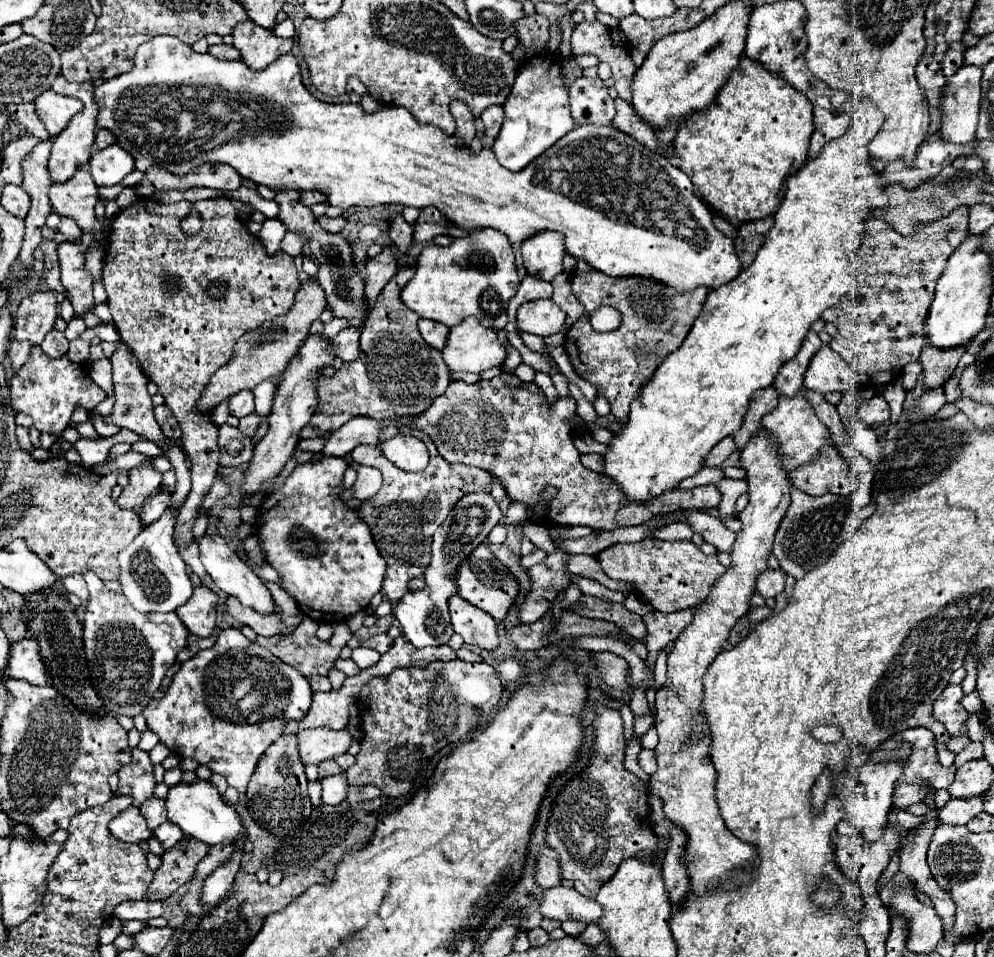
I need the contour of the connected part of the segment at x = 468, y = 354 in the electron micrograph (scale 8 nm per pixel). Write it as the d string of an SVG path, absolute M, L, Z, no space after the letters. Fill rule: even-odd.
M473 317L461 321L457 327L451 327L447 343L441 349L441 353L443 353L443 361L449 367L449 371L463 371L463 373L481 373L495 365L503 365L505 361L505 349L497 341L495 331L479 325L477 319Z

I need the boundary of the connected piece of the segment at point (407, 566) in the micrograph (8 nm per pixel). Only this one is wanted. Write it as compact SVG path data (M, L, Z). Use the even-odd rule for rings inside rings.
M433 443L427 445L431 461L421 473L409 473L395 467L383 453L379 445L357 445L351 453L361 465L377 467L383 473L383 487L369 503L359 507L359 515L371 527L375 545L383 559L387 561L387 573L383 579L383 593L389 601L399 603L405 593L409 593L409 581L423 577L429 565L429 543L437 527L447 519L453 503L469 491L491 491L491 473L469 467L469 465L449 465L439 455Z

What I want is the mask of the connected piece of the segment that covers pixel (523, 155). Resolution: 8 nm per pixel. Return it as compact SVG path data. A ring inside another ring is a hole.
M551 55L531 57L529 63L519 69L515 85L503 105L503 127L491 149L495 157L499 157L499 163L509 171L525 169L535 157L575 127L569 115L569 95L561 83L561 65L555 61L557 59ZM541 107L545 107L545 111Z

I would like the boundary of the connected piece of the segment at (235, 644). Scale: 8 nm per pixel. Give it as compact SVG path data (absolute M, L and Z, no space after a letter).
M223 629L211 649L199 651L173 675L169 689L161 699L153 699L143 707L143 717L147 729L157 733L159 741L169 747L171 753L181 759L197 759L199 765L207 765L213 773L227 779L229 787L237 789L245 797L247 783L255 771L259 757L265 749L283 733L283 727L291 719L303 719L311 707L311 687L309 681L285 665L265 647L249 641L239 629Z

